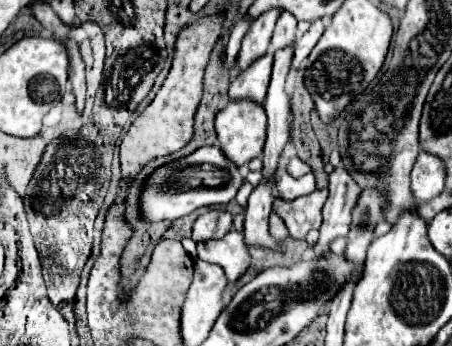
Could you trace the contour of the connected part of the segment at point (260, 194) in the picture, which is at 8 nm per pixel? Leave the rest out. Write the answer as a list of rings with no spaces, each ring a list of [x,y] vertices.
[[[262,180],[248,198],[246,220],[244,220],[244,242],[246,246],[260,246],[280,250],[280,244],[268,232],[268,216],[274,202],[274,180]]]

